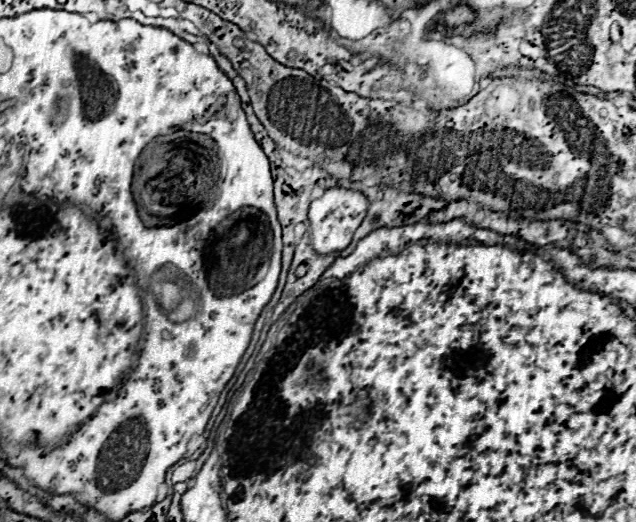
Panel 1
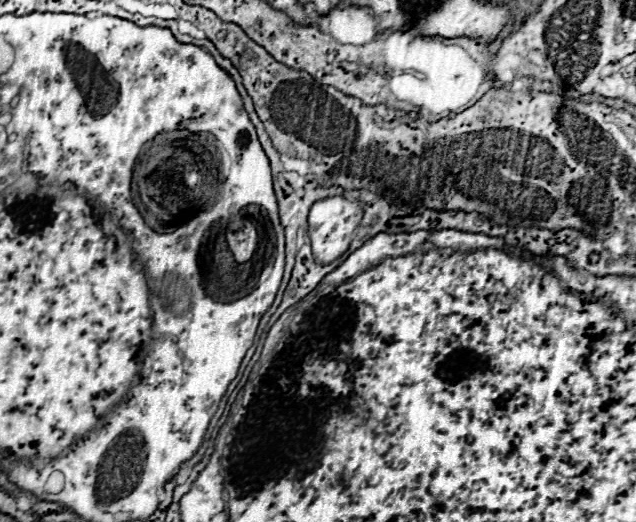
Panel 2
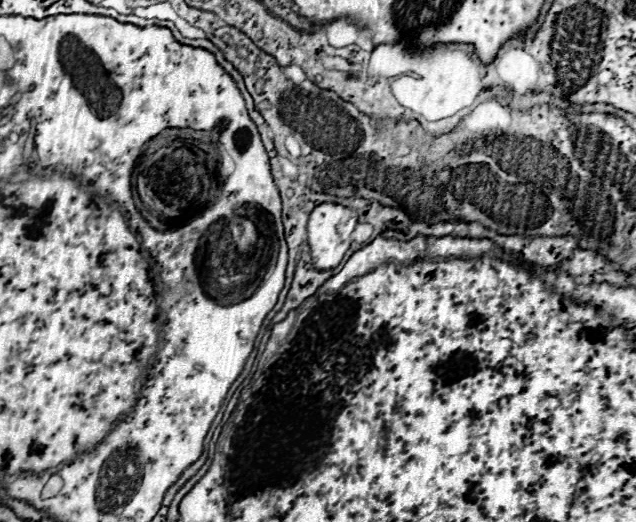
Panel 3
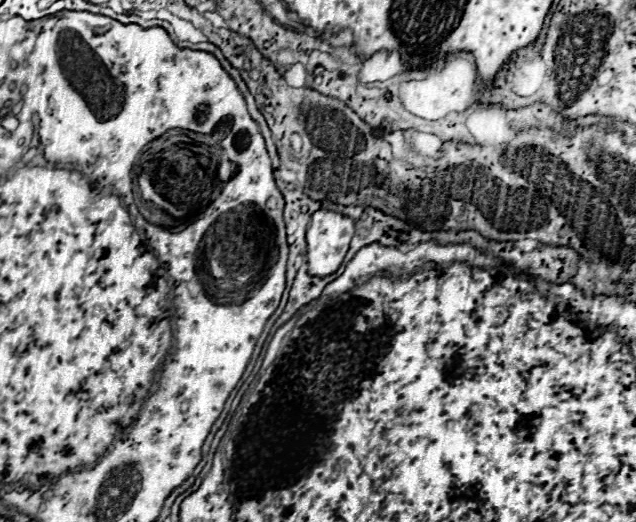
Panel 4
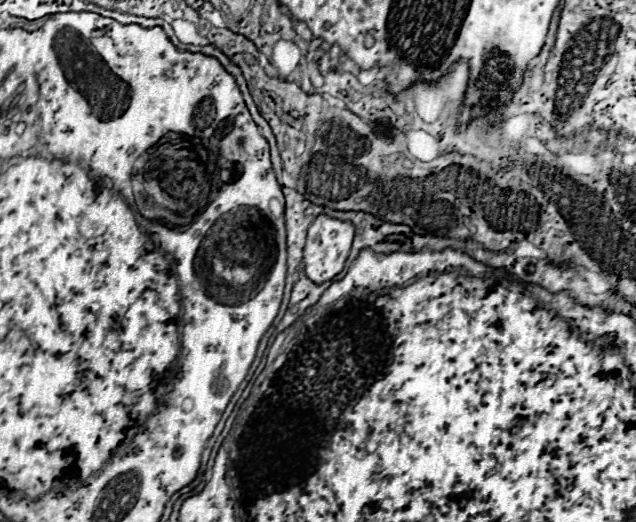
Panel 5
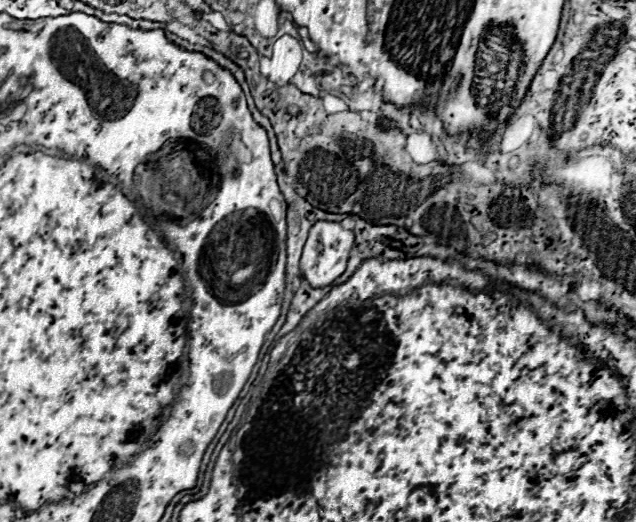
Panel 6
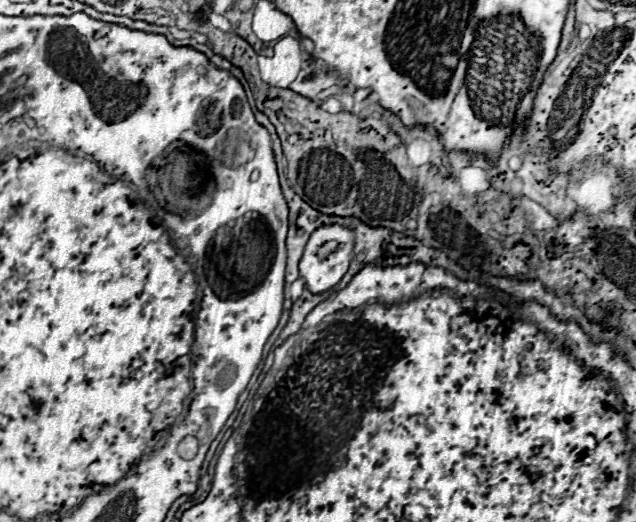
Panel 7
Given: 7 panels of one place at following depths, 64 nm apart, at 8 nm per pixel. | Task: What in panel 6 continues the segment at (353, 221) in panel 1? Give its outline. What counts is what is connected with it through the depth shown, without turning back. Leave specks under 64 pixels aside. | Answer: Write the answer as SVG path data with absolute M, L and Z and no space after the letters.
M328 220L316 222L310 230L310 236L306 240L306 246L304 246L304 252L300 258L302 276L312 284L312 288L330 286L338 276L344 274L352 246L354 246L354 232L352 230L342 228L338 222L328 222Z

